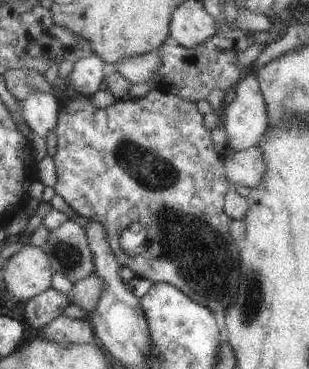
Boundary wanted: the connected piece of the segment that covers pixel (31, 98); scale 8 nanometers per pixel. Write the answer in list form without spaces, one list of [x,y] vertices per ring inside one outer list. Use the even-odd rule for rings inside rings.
[[[32,91],[19,101],[22,119],[33,132],[33,136],[46,140],[55,130],[58,102],[52,92]]]

